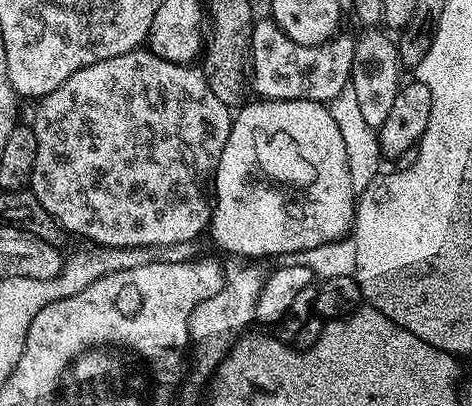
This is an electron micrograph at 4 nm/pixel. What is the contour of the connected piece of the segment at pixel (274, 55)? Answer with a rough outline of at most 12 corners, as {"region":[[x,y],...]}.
{"region":[[270,17],[252,25],[250,87],[260,99],[331,104],[354,47],[284,51]]}

